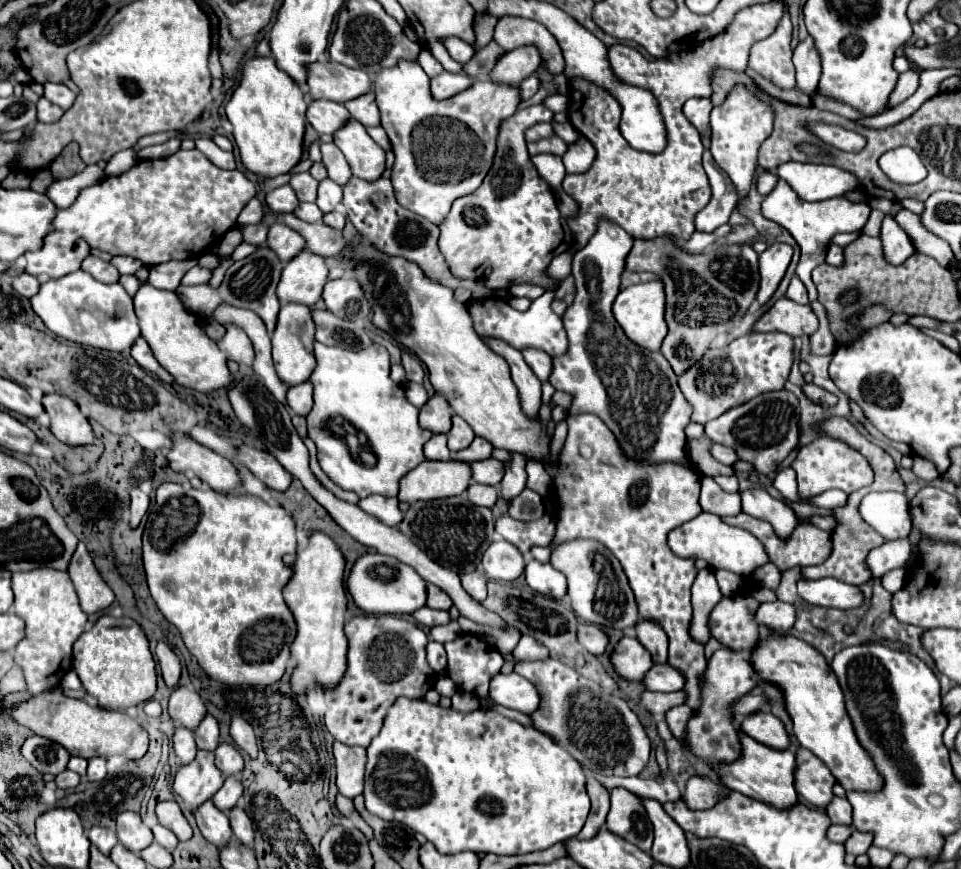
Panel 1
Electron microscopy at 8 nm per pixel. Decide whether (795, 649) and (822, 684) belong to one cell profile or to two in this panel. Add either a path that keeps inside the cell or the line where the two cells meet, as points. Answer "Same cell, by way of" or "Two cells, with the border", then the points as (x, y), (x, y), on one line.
Same cell, by way of (809, 668)

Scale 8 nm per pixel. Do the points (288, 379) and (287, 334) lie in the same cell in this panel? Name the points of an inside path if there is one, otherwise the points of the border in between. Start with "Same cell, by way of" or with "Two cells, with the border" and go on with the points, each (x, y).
Same cell, by way of (288, 357)

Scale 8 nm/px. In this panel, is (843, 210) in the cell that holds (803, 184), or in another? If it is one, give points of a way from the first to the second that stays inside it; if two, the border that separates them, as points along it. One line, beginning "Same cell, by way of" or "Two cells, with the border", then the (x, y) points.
Two cells, with the border (778, 179), (784, 179), (790, 185), (790, 188), (793, 188), (794, 192), (802, 200), (805, 200), (806, 202), (818, 203), (819, 201), (843, 196)

